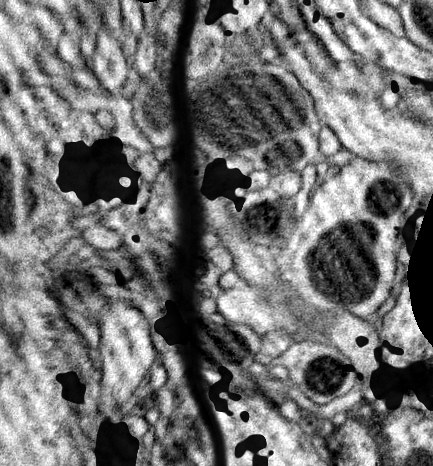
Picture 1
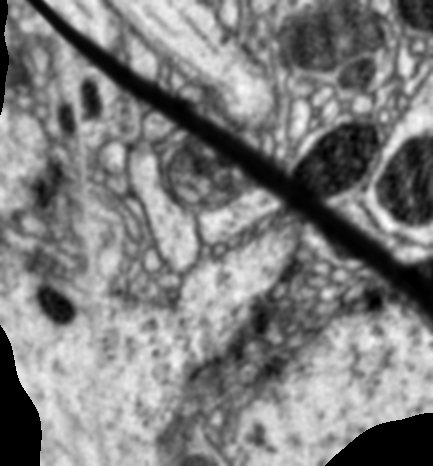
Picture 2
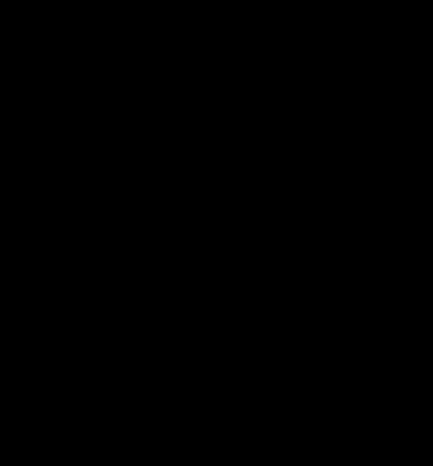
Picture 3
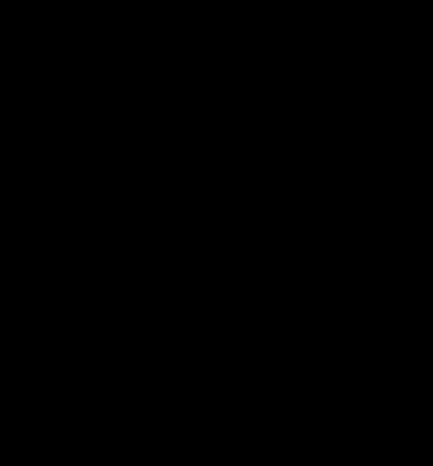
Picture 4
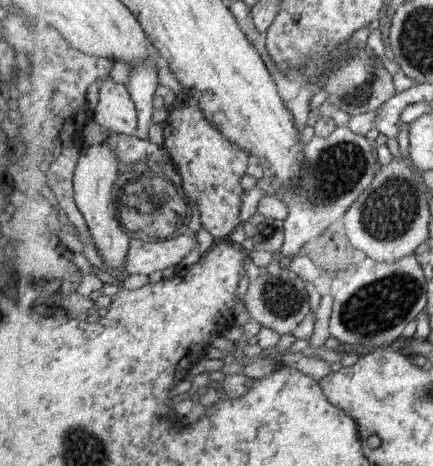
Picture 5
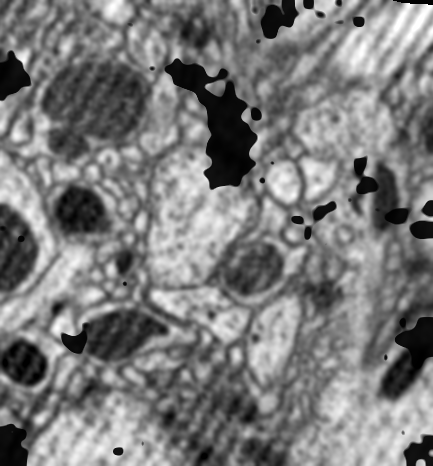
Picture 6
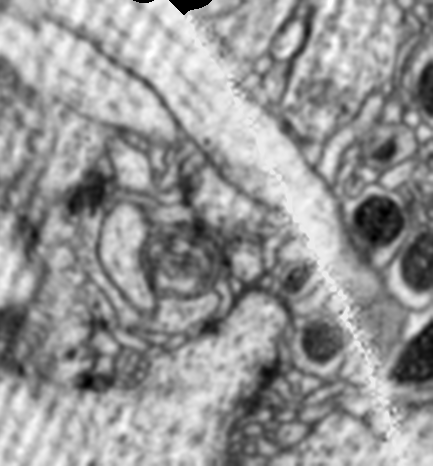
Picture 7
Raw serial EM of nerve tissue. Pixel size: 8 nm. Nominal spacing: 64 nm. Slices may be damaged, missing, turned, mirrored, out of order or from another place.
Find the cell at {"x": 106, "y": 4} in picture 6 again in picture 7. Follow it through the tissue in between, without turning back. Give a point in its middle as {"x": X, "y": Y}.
{"x": 291, "y": 38}

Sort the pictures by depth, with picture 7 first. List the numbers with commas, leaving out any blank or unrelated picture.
7, 5, 2, 6, 1

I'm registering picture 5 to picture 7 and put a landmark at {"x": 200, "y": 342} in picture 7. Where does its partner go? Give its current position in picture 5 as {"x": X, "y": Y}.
{"x": 164, "y": 284}

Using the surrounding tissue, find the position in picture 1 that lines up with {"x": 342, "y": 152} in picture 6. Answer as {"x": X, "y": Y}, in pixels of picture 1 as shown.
{"x": 45, "y": 151}

